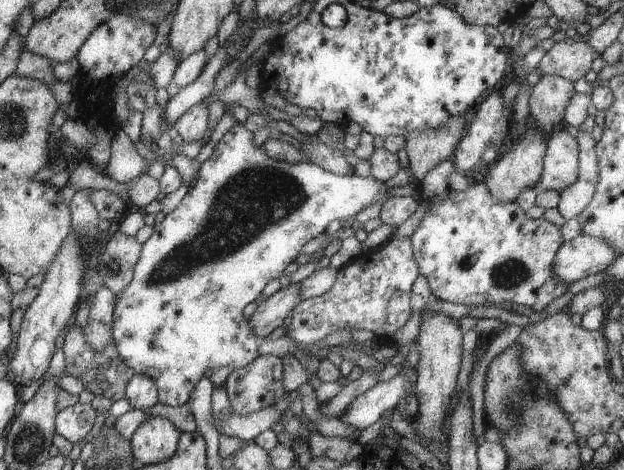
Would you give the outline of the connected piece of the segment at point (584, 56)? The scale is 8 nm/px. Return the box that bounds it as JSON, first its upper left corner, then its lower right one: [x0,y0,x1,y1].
[538,38,599,84]

